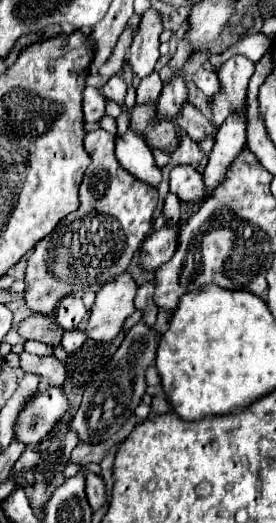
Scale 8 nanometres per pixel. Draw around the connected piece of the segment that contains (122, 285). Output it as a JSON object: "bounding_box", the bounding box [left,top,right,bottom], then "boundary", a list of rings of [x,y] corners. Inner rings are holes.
{"bounding_box":[86,273,136,341],"boundary":[[[122,273],[116,281],[104,285],[90,309],[92,315],[86,325],[86,335],[94,341],[112,341],[124,327],[124,321],[136,311],[136,289],[130,273]]]}

